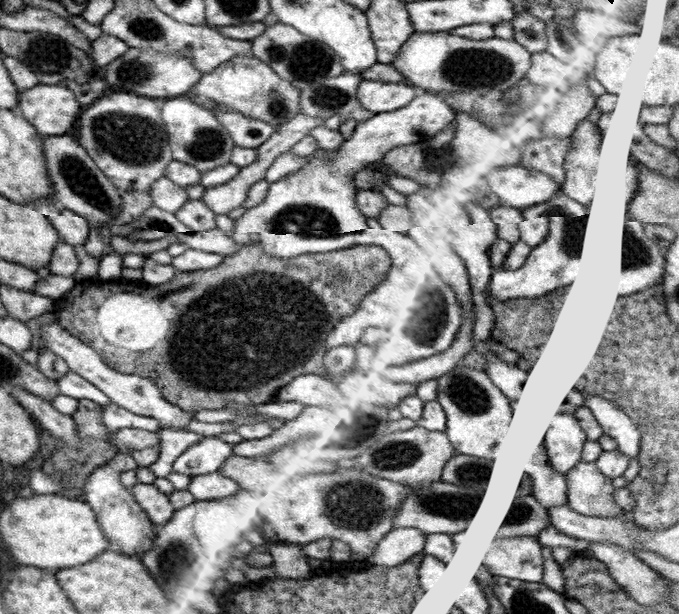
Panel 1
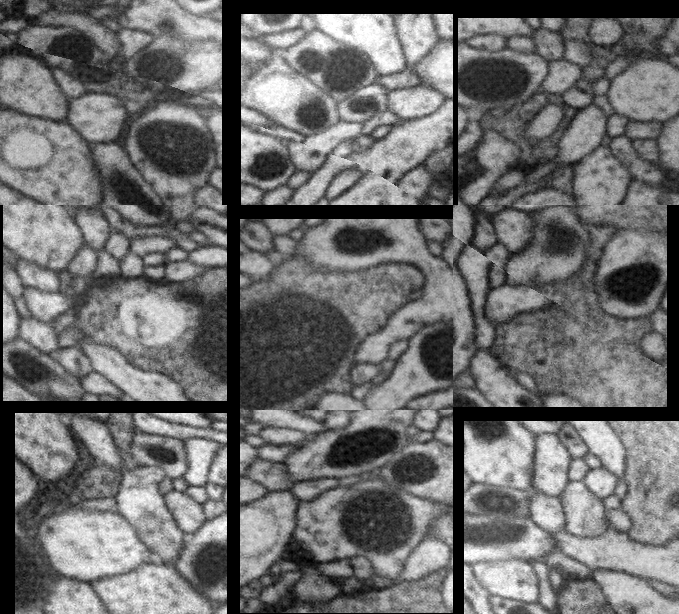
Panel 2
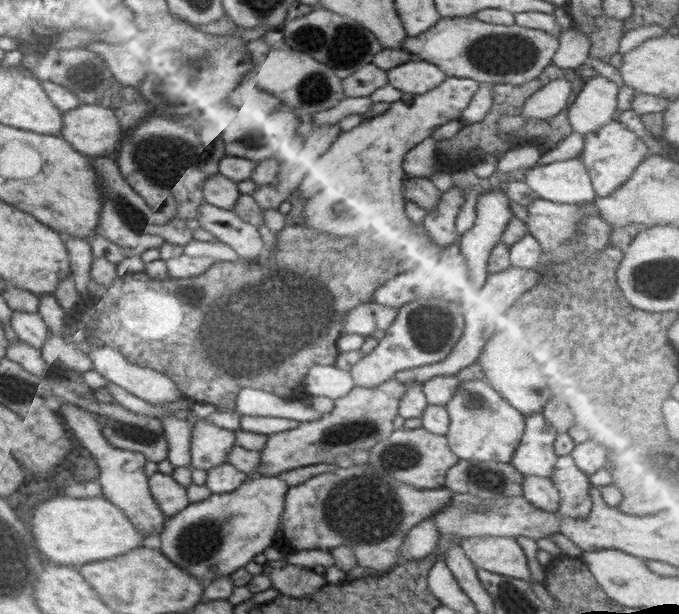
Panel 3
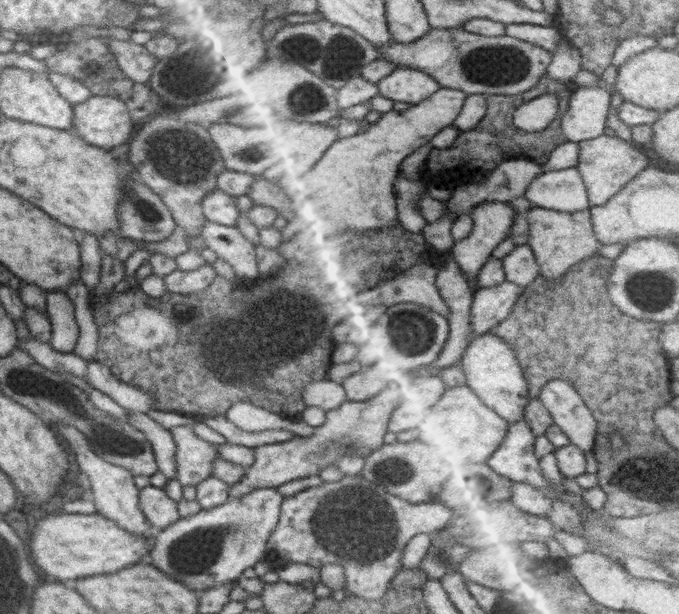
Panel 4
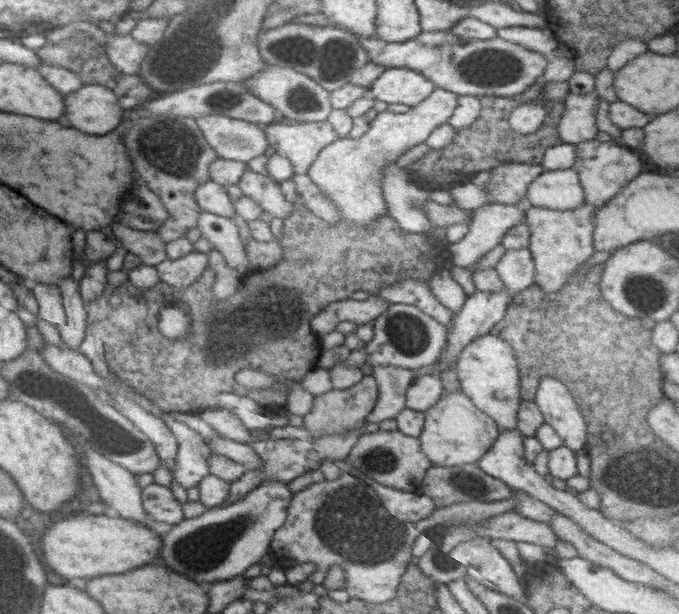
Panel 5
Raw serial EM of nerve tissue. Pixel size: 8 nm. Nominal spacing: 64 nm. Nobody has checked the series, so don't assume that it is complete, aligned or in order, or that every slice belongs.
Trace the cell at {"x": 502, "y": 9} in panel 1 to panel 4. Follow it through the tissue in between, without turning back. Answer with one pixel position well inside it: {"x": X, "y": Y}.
{"x": 443, "y": 10}

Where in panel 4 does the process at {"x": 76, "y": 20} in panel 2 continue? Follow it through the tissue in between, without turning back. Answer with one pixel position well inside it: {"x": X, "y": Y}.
{"x": 132, "y": 60}

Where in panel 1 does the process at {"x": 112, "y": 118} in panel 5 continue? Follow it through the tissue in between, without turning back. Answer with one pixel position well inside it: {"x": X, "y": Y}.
{"x": 51, "y": 110}

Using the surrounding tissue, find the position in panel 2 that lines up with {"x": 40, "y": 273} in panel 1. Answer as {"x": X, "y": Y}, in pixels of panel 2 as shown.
{"x": 59, "y": 269}

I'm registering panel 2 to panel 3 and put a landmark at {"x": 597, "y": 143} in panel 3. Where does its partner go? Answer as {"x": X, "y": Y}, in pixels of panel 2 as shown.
{"x": 586, "y": 170}

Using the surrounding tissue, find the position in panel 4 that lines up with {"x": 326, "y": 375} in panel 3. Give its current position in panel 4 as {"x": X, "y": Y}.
{"x": 318, "y": 389}

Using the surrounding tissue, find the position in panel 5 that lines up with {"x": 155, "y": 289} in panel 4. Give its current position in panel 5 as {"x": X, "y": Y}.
{"x": 141, "y": 277}

